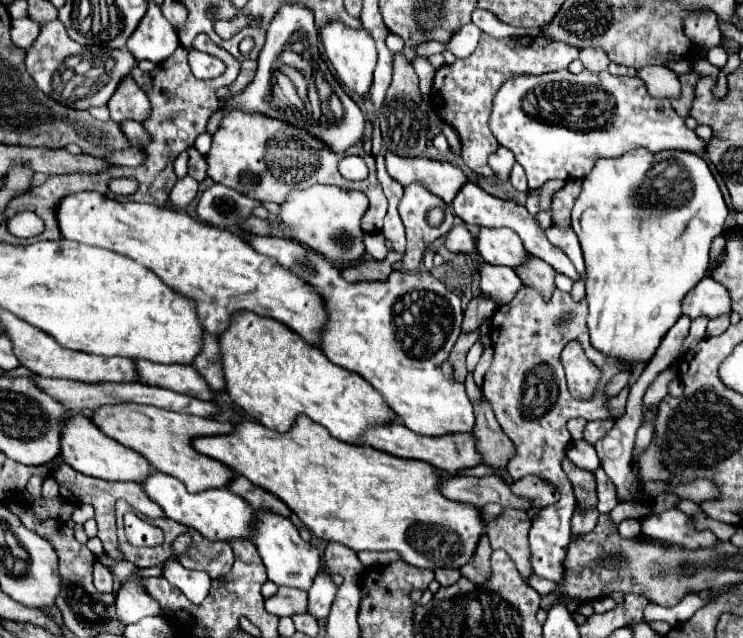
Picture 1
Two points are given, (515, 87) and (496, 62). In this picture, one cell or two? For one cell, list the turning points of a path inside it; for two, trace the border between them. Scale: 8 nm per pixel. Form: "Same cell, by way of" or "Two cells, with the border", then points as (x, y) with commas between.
Two cells, with the border (499, 146), (498, 141), (490, 132), (488, 124), (493, 97), (504, 85), (504, 82), (507, 82), (515, 75), (547, 74), (548, 72), (568, 69)

